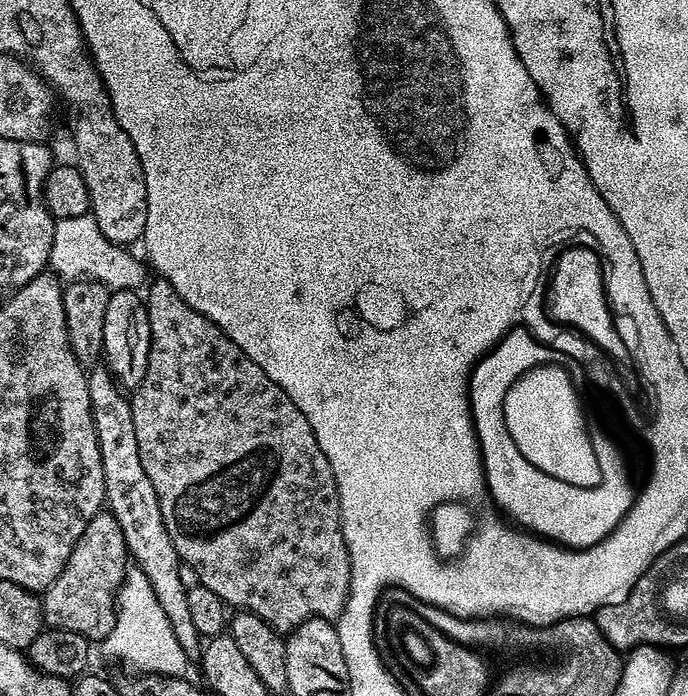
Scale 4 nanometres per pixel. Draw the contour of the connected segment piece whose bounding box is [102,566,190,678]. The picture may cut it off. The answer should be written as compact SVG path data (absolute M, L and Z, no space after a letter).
M137 566L129 567L124 573L124 584L116 593L116 621L114 630L103 640L105 648L116 660L125 660L140 674L155 674L157 677L185 675L184 667L190 664L190 658L178 644L170 618L166 618L166 610L158 604L154 596L154 586L146 578L146 574Z

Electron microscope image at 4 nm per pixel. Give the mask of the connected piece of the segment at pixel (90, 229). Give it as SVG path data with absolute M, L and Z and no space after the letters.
M90 214L78 218L56 220L54 242L50 250L50 268L64 282L78 280L99 280L110 290L136 290L144 280L143 259L135 260L127 247L110 242L102 230L98 230L98 222Z

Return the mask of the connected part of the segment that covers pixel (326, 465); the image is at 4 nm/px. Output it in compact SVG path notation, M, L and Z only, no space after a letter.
M156 278L152 284L152 289L146 292L146 303L148 305L148 317L150 318L150 334L152 341L150 342L150 354L148 355L148 365L146 366L146 378L142 378L139 388L135 389L134 395L131 397L132 413L134 414L134 434L138 434L138 454L142 454L142 467L146 470L147 476L150 478L151 484L154 486L154 494L158 494L158 506L162 510L162 522L166 522L166 530L170 534L170 542L174 542L174 550L181 558L185 565L192 567L192 572L196 575L195 579L202 586L206 586L206 590L214 590L214 594L218 594L218 598L224 600L225 605L229 609L244 608L245 613L257 616L259 620L264 620L271 626L275 632L281 634L291 634L296 627L302 622L306 622L315 616L322 617L323 620L335 621L344 613L344 607L348 601L348 591L350 590L350 554L348 553L348 544L344 541L344 535L340 529L340 499L338 498L338 486L334 478L334 470L330 466L330 462L326 458L326 454L322 454L322 446L318 446L318 438L314 434L314 430L310 426L310 422L306 418L306 414L302 414L302 410L298 410L298 406L294 406L294 402L286 394L286 390L282 390L282 386L278 386L266 374L266 370L262 370L262 366L258 366L258 362L250 359L242 349L237 346L233 340L229 338L214 322L210 322L210 318L206 318L198 310L194 310L185 302L179 294L174 290L174 286L170 286L170 282L163 278Z

